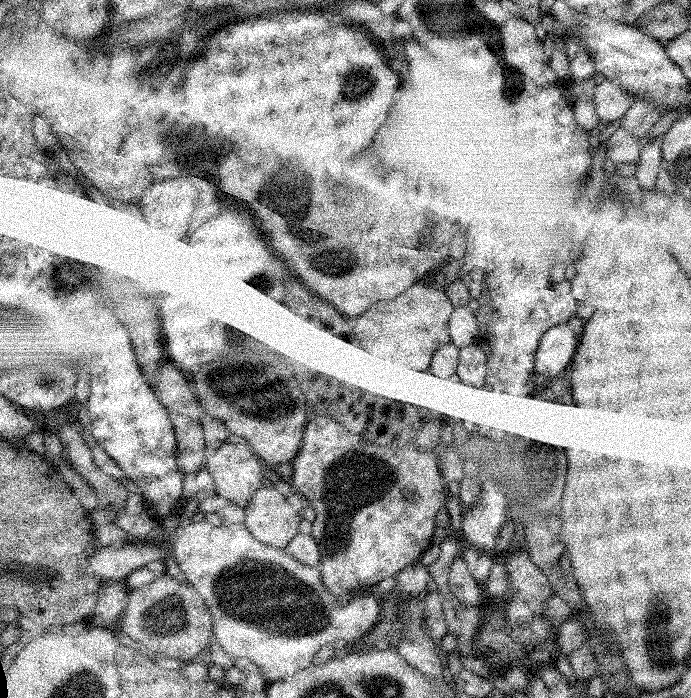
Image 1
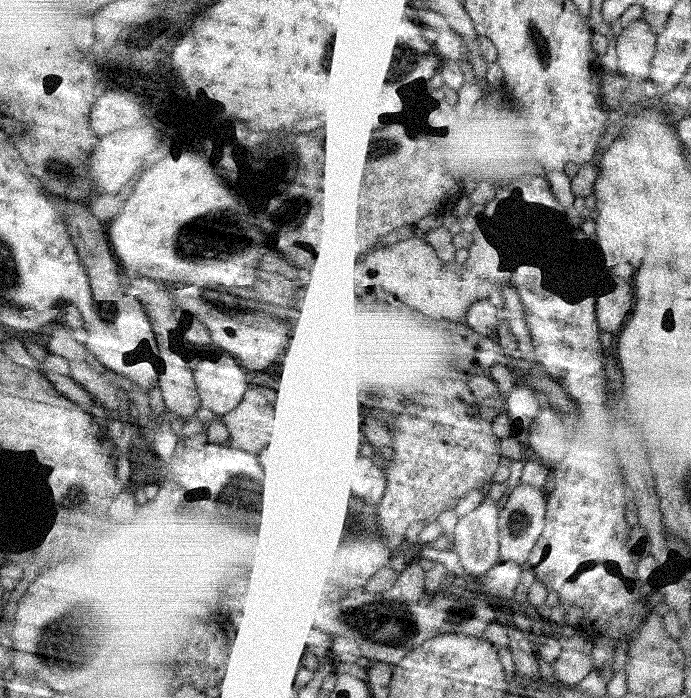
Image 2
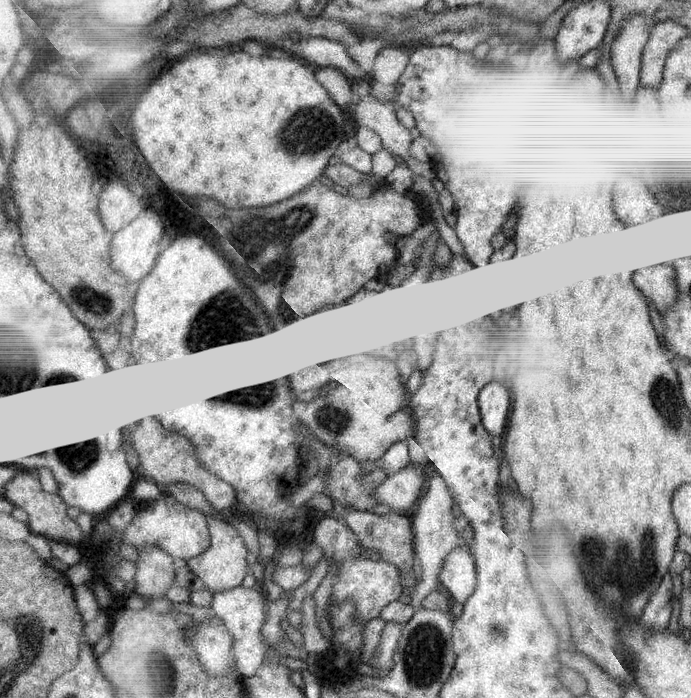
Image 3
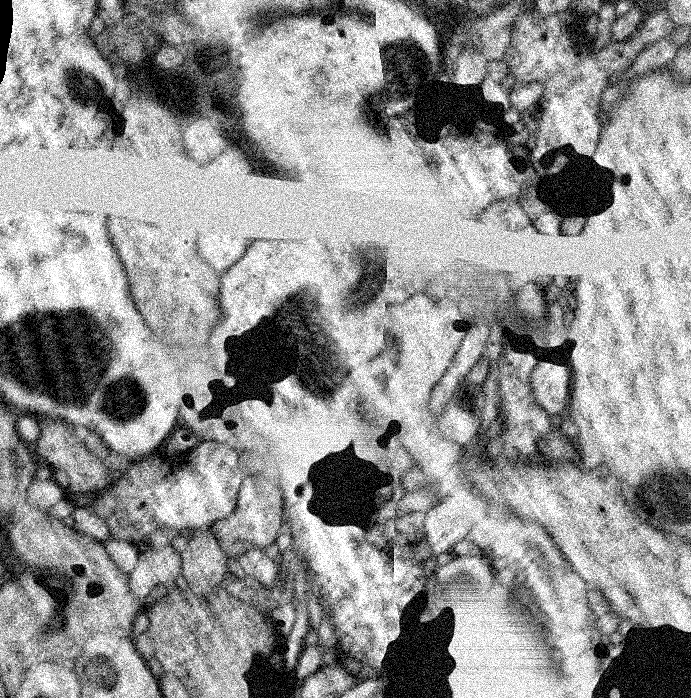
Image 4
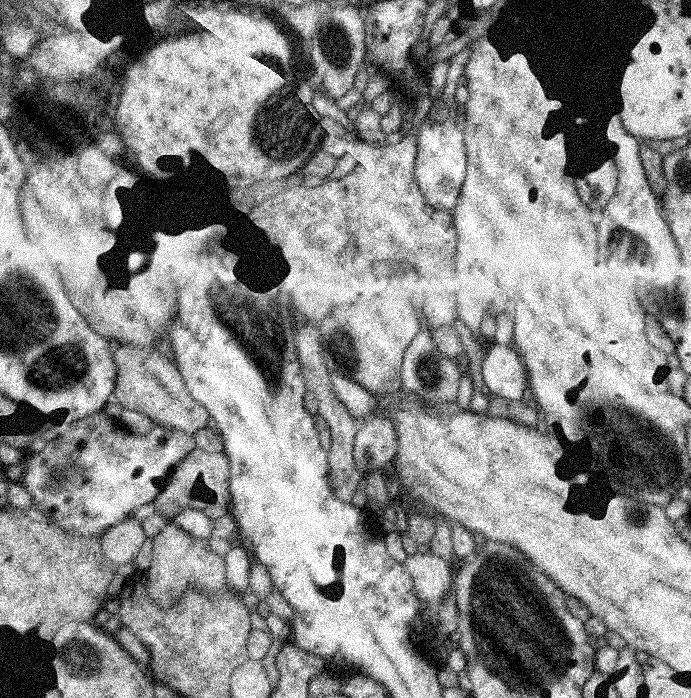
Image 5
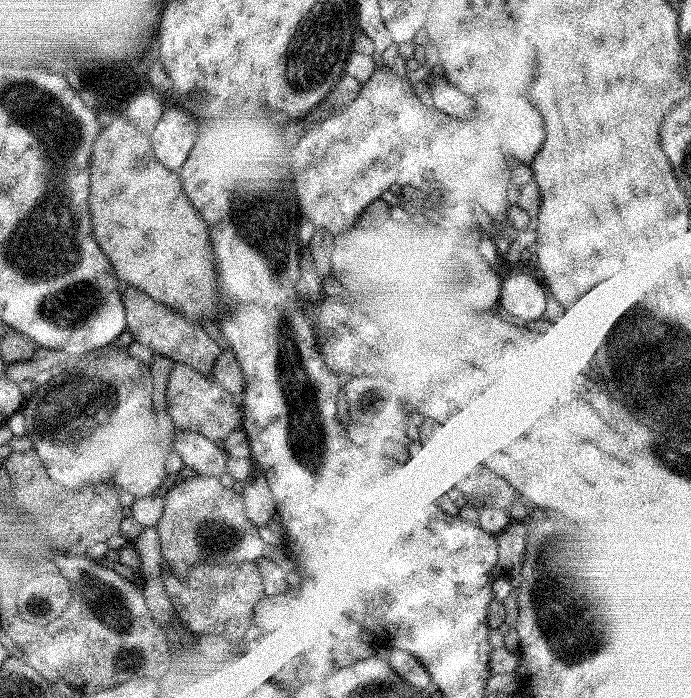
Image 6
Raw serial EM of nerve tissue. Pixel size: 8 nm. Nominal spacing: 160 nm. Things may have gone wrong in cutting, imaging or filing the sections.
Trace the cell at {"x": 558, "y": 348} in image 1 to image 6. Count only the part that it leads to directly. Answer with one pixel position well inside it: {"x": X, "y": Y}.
{"x": 522, "y": 297}

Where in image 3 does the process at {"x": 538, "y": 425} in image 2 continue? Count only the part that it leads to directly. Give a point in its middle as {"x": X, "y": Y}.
{"x": 460, "y": 577}

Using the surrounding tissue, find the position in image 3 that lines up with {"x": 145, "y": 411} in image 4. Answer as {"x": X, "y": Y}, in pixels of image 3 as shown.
{"x": 99, "y": 455}

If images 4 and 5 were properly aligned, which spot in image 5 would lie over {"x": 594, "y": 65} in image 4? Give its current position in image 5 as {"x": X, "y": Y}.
{"x": 454, "y": 62}

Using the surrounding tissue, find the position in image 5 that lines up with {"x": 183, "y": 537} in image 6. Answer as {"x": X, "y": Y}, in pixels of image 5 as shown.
{"x": 174, "y": 600}

